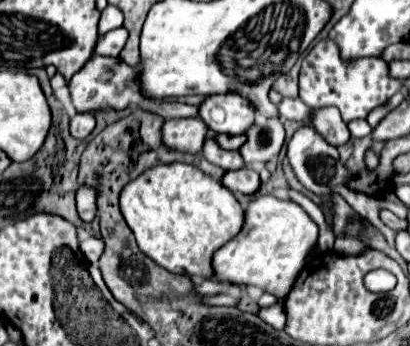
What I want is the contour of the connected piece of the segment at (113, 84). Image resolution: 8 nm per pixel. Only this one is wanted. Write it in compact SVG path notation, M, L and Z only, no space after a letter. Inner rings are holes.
M92 56L86 64L84 64L84 68L82 70L78 70L74 76L72 76L72 80L70 80L70 84L68 84L68 88L70 88L70 98L72 98L72 104L74 104L74 108L76 108L76 112L98 112L98 110L124 110L124 108L128 108L128 106L132 106L132 104L136 104L138 108L144 108L146 112L152 112L152 114L158 114L158 116L162 116L164 120L168 120L168 118L190 118L190 116L198 116L198 106L191 106L185 103L177 102L177 104L172 104L172 102L164 102L164 100L152 100L152 98L146 98L142 92L140 92L140 86L138 86L138 78L140 78L140 70L138 68L132 68L132 66L128 66L128 64L124 64L120 58L108 58L108 56ZM108 72L112 74L110 76L110 80L108 82L104 82L104 76L108 76Z

